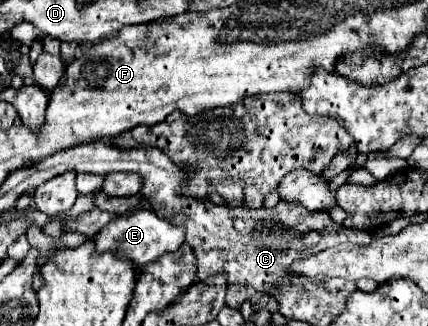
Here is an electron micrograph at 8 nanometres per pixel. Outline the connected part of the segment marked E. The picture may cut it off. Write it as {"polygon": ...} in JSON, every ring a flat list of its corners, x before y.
{"polygon":[[137,209,129,215,121,215,111,219,105,225,105,231,97,235,97,251,113,251,119,257,129,257,135,265,147,265,159,259,161,255,177,251,185,239,185,229,181,225,175,225,167,219,161,219,155,215,155,211,149,209]]}

